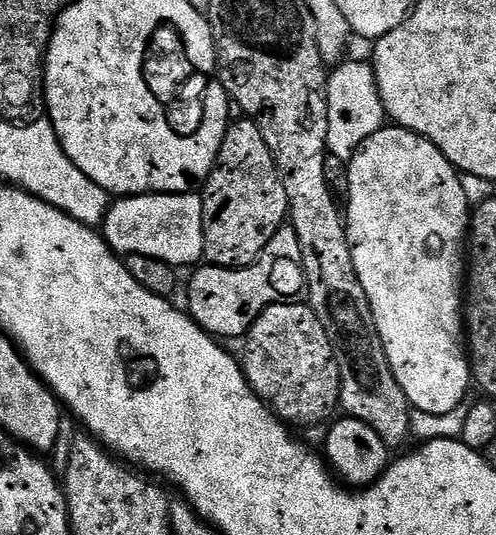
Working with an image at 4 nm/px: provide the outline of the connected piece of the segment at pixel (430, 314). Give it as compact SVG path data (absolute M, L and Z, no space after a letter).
M385 127L379 129L346 165L346 186L348 185L348 209L346 205L346 228L348 242L352 244L354 271L358 275L358 283L362 291L366 291L366 299L370 303L370 311L374 315L374 323L378 327L378 335L384 344L386 359L390 359L390 367L394 371L394 379L398 379L398 387L406 395L409 405L418 412L428 412L430 415L446 415L459 405L465 404L464 396L468 393L468 385L472 381L470 357L465 349L466 318L462 312L462 246L465 244L470 224L470 206L466 194L462 192L460 173L422 135L409 129Z

